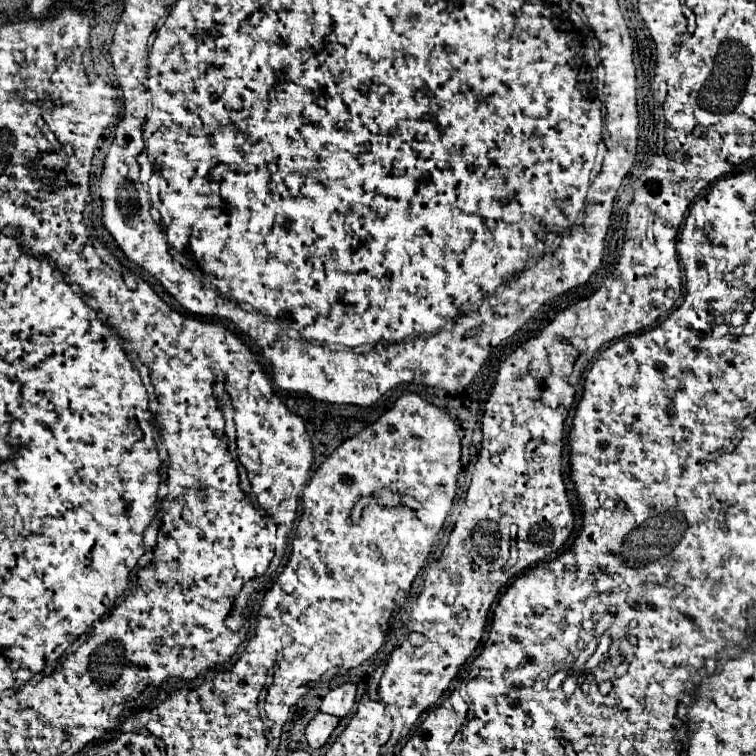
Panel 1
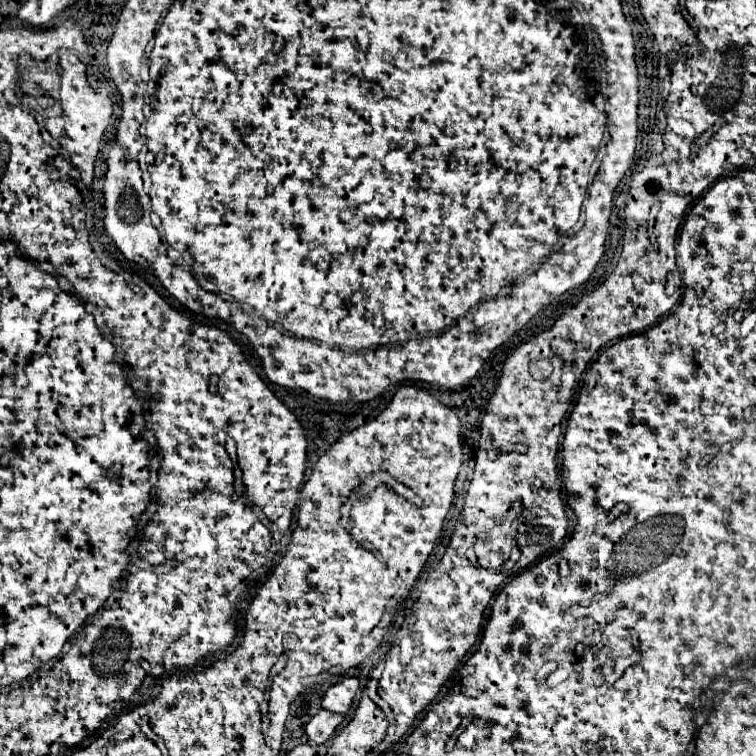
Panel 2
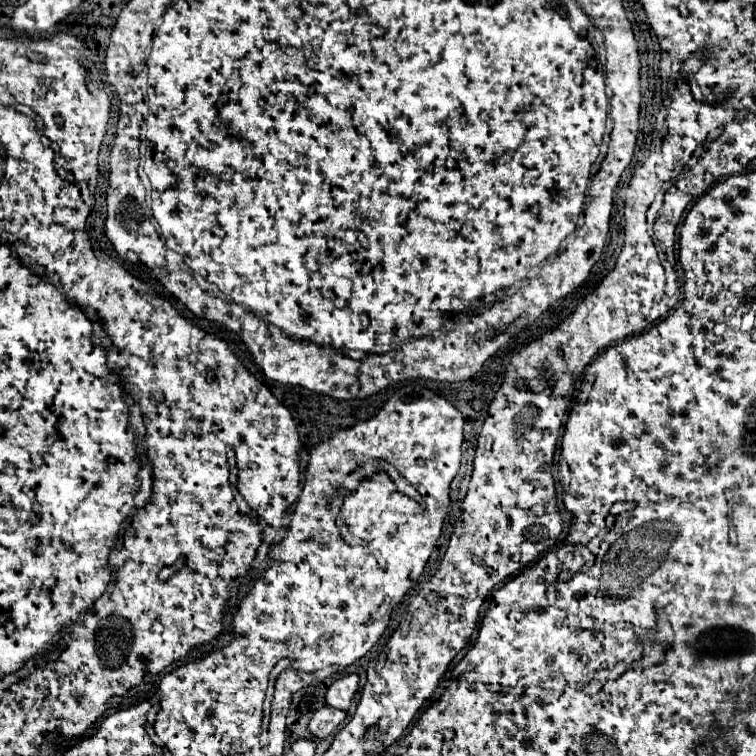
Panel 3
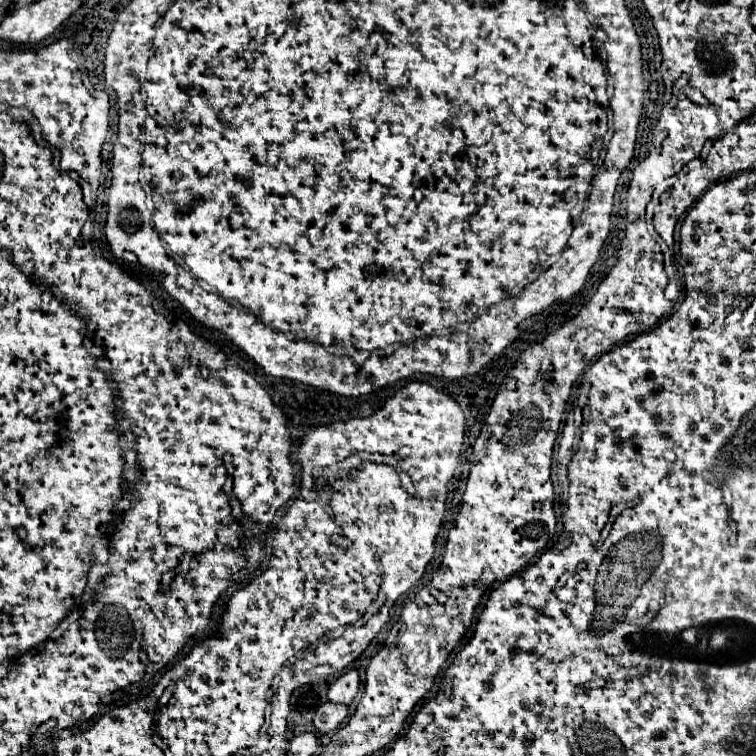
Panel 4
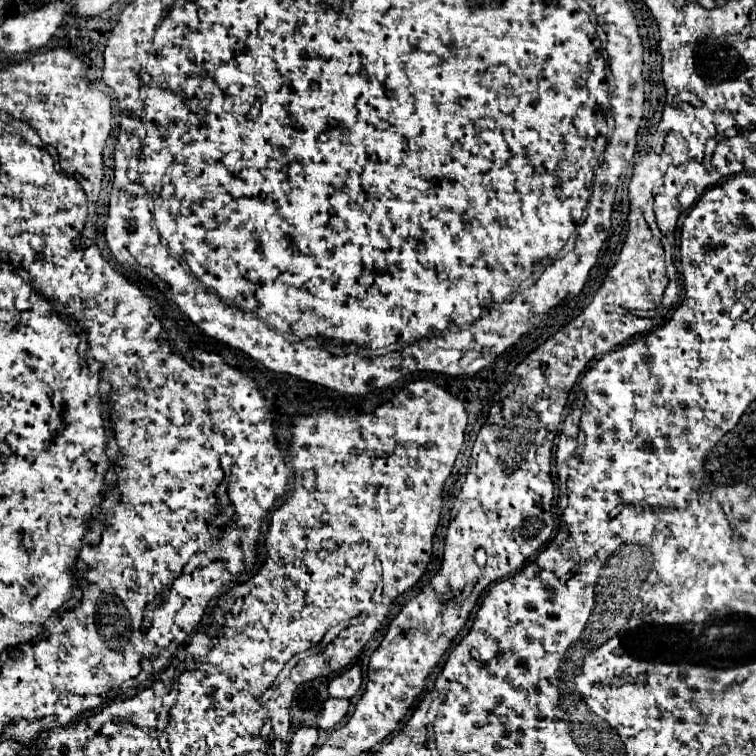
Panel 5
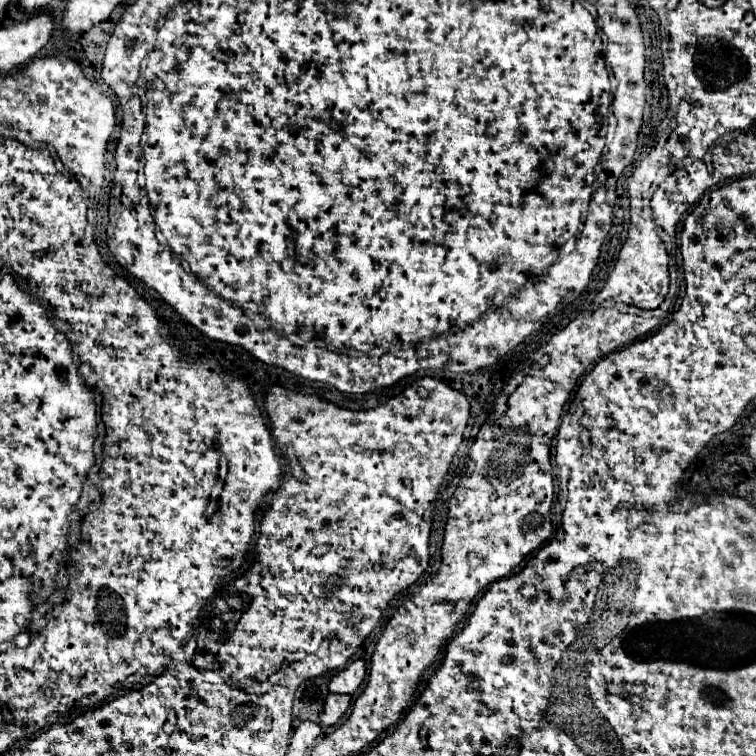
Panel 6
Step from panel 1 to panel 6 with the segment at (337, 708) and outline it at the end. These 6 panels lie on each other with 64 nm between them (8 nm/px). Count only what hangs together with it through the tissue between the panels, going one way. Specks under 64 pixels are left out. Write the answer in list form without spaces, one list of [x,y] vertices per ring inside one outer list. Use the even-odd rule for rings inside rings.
[[[356,658],[330,680],[328,688],[330,692],[338,694],[354,694],[360,688],[364,676],[366,676],[366,664],[362,658]]]

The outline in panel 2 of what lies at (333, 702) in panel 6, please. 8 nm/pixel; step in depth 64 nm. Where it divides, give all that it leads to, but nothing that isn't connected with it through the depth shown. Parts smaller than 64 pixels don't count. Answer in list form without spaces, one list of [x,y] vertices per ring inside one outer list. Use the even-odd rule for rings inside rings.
[[[320,710],[308,724],[306,724],[306,734],[312,744],[324,744],[336,730],[336,726],[344,720],[342,714],[330,712],[330,710]]]

